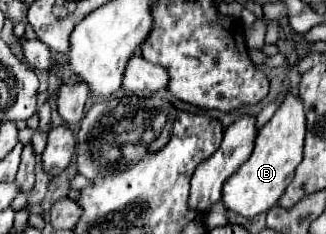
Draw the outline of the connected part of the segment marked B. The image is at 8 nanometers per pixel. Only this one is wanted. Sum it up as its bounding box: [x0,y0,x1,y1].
[223,95,305,217]

